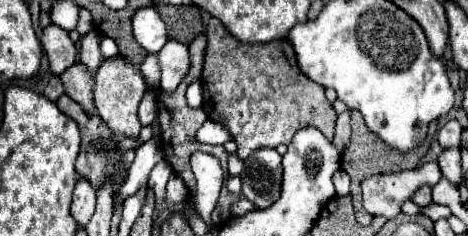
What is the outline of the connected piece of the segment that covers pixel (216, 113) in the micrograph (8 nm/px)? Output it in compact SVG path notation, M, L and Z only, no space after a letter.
M211 18L207 26L207 50L203 66L203 110L209 120L225 126L237 144L237 156L245 160L257 148L291 144L295 130L315 126L333 140L337 114L325 98L325 88L309 80L297 66L295 50L287 40L269 44L241 44L225 26Z

